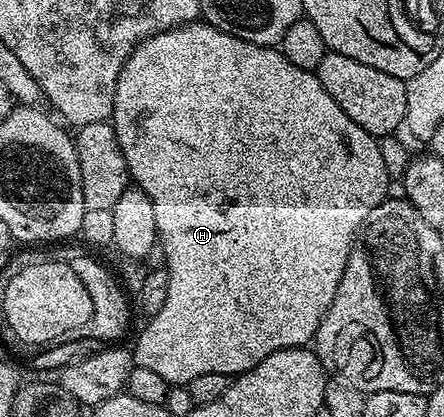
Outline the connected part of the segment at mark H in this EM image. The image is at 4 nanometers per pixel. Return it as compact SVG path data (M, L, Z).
M194 21L183 27L172 27L169 31L161 31L158 35L153 35L150 39L144 39L142 43L137 44L119 73L119 81L115 85L111 122L115 129L115 137L119 137L119 149L123 149L123 157L127 161L130 180L139 189L143 189L143 193L147 193L147 197L151 197L151 205L155 208L157 238L163 245L166 254L165 270L169 273L167 301L163 301L163 309L159 309L159 313L148 316L146 323L149 324L138 333L137 344L132 344L134 364L143 369L153 370L158 377L163 377L163 381L167 381L171 385L188 385L202 373L223 373L230 377L236 377L245 371L250 371L255 365L259 365L259 361L263 361L263 357L271 357L271 353L275 353L279 349L309 347L316 340L317 330L327 309L331 309L331 301L335 301L335 293L339 289L339 281L343 281L343 269L347 269L347 257L351 257L351 245L355 241L357 231L363 225L363 221L367 221L367 213L371 213L371 209L375 209L375 205L379 205L390 194L391 180L387 173L387 165L383 165L383 153L378 136L367 133L367 129L355 125L355 121L351 121L351 117L347 117L347 113L343 113L343 109L339 109L339 105L335 105L331 93L327 93L327 89L323 89L316 74L307 69L299 69L299 65L291 65L291 61L287 61L287 57L283 57L277 47L260 47L251 41L243 41L231 33L223 33L223 29L215 29L204 21Z

